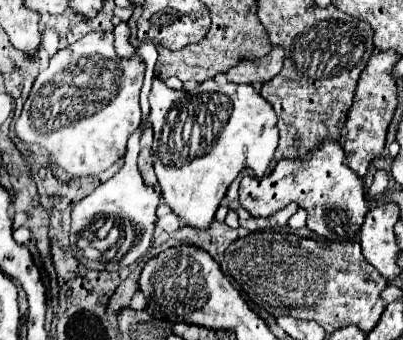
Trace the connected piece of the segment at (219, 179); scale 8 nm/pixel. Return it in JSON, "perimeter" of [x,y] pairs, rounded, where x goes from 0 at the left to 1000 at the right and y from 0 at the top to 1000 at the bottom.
{"perimeter":[[[380,229],[370,300],[375,300],[370,359],[380,365],[385,388],[375,465],[395,529],[400,582],[464,665],[489,676],[514,676],[533,641],[548,588],[558,582],[568,541],[588,524],[588,512],[608,488],[628,494],[638,512],[663,506],[692,412],[682,324],[672,324],[672,306],[628,253],[603,253],[578,241],[538,247],[529,235],[514,235],[484,253],[479,265],[459,271],[459,265],[424,265],[409,253],[404,235]]]}

